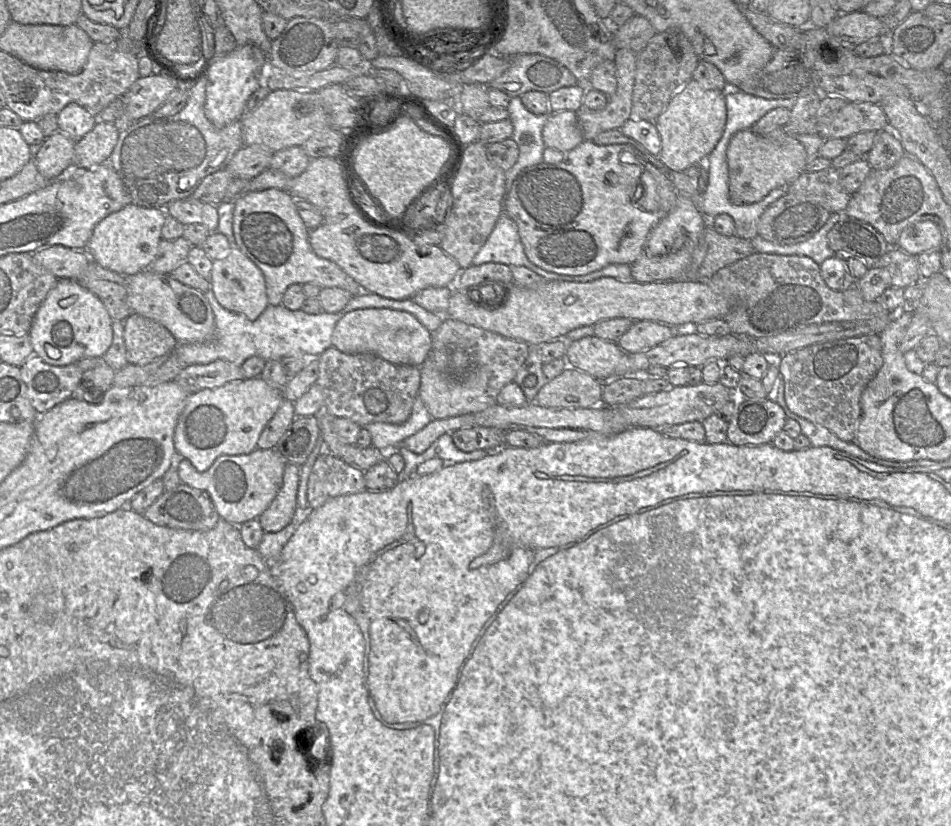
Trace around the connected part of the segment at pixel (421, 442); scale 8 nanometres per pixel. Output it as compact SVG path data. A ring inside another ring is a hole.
M472 414L454 416L446 419L433 419L419 432L405 439L397 447L397 450L399 452L400 448L406 448L420 454L425 452L441 435L447 433L452 434L457 430L474 426L477 426L477 423Z

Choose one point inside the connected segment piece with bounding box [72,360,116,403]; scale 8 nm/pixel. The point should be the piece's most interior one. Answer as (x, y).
(95, 382)

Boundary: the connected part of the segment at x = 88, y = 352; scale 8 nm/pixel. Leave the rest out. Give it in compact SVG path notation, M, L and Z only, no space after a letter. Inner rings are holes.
M58 279L36 312L29 332L34 354L53 366L103 357L112 344L113 329L103 302L76 280Z

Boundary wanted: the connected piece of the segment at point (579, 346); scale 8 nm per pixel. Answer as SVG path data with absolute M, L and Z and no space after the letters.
M595 335L567 343L567 366L585 372L601 382L630 374L630 356L616 342Z

